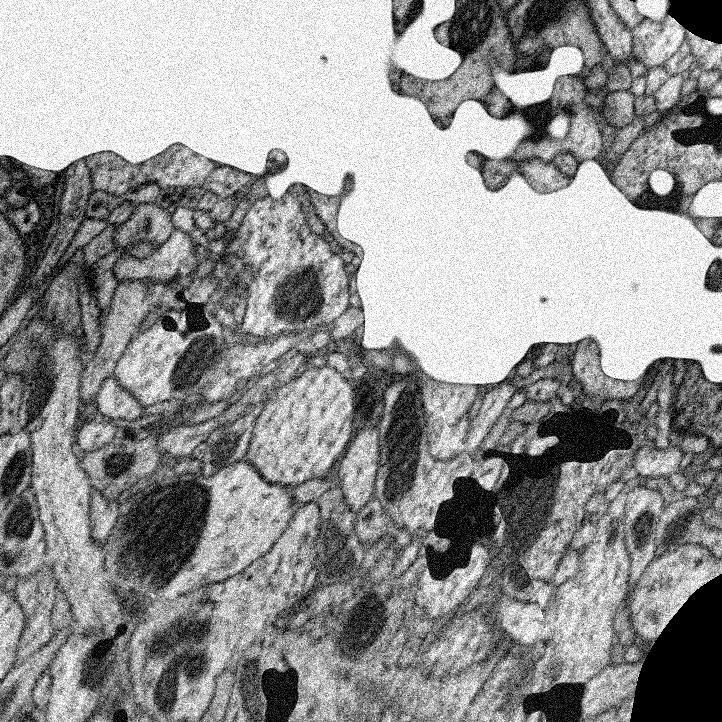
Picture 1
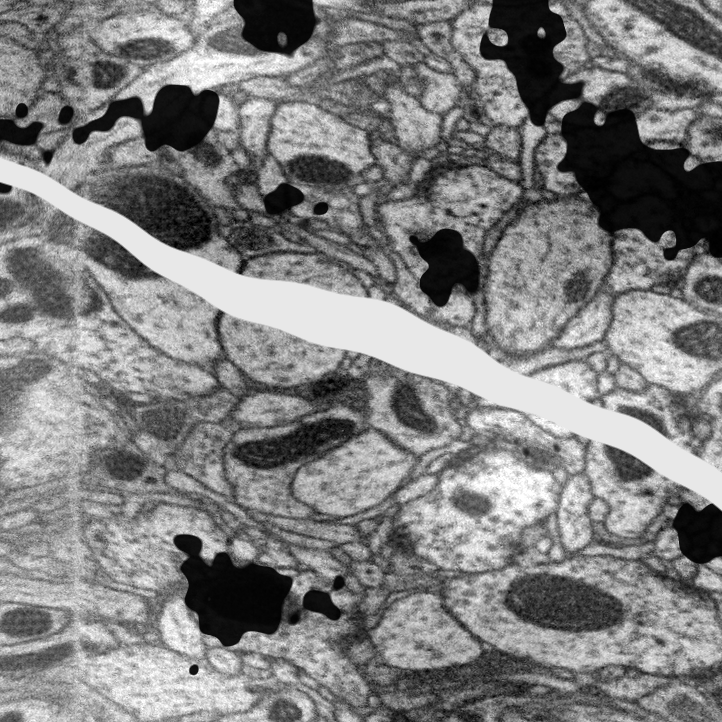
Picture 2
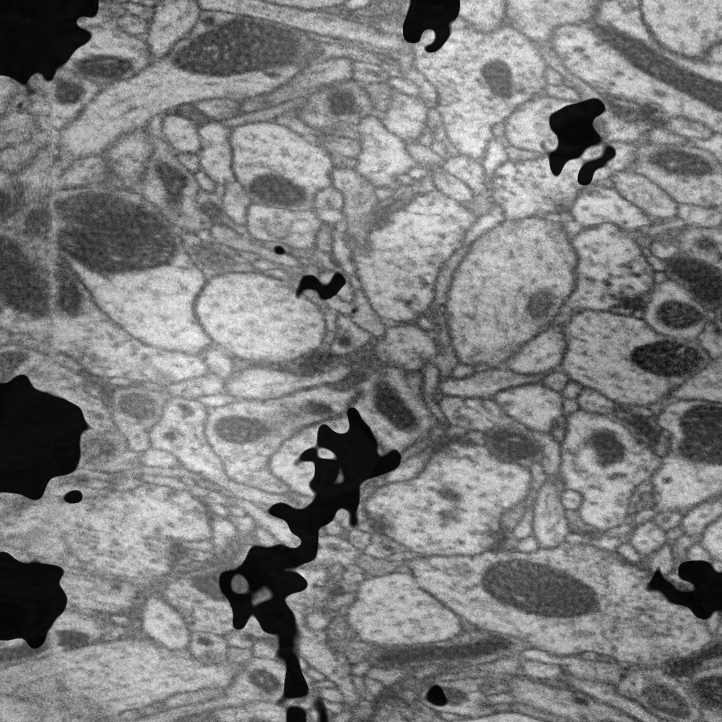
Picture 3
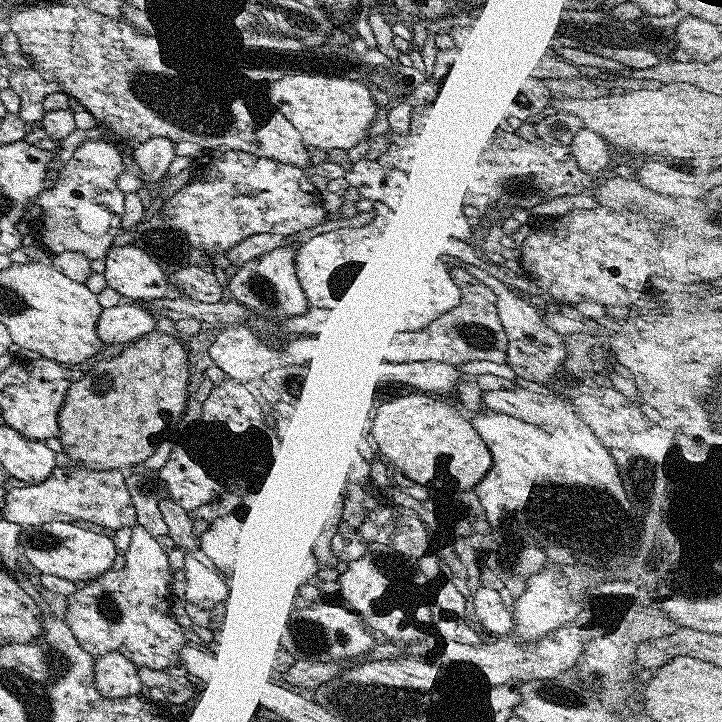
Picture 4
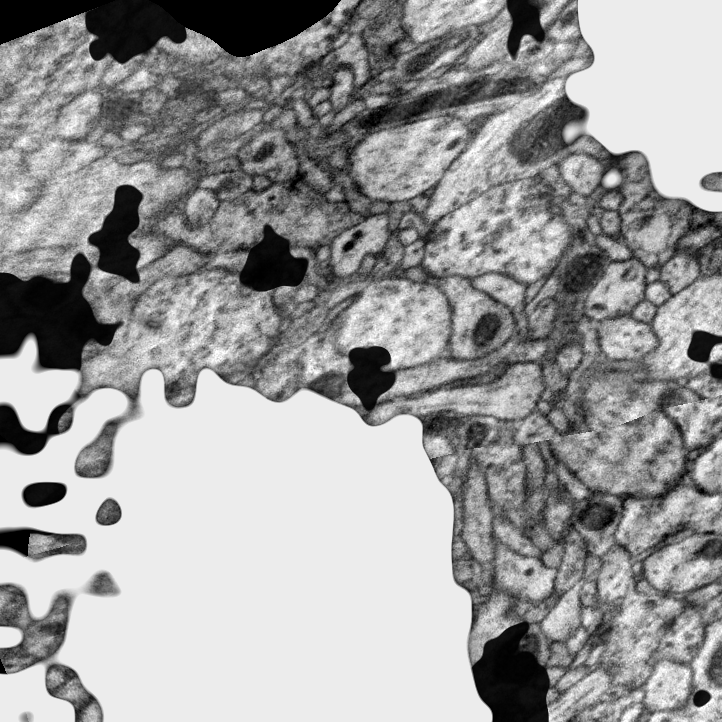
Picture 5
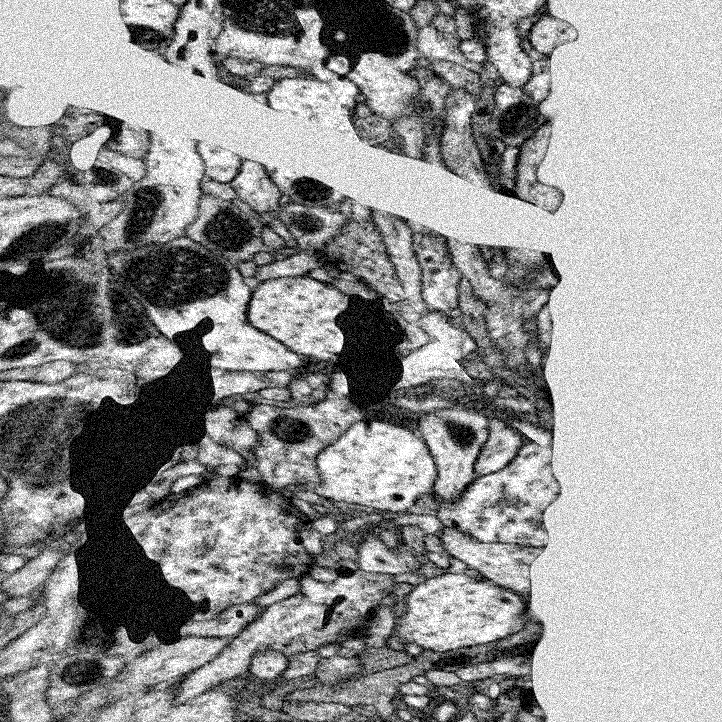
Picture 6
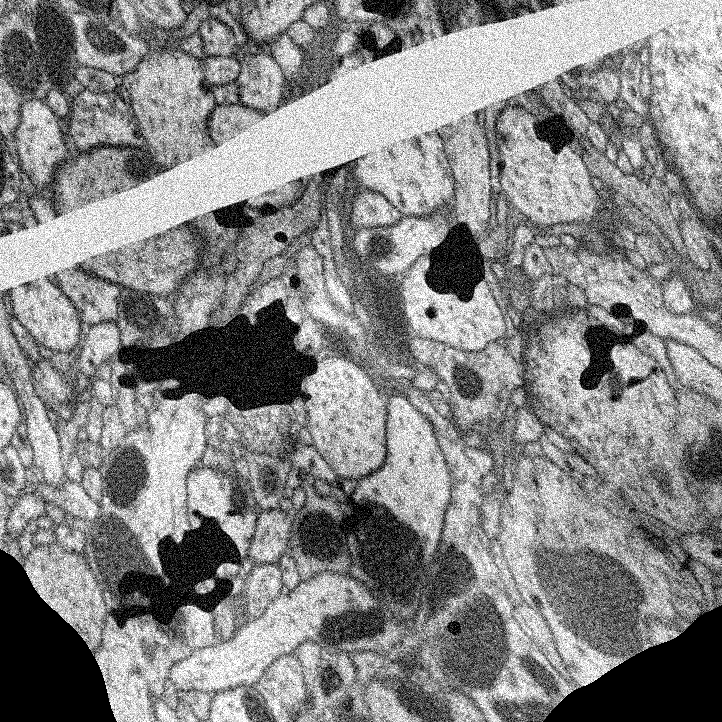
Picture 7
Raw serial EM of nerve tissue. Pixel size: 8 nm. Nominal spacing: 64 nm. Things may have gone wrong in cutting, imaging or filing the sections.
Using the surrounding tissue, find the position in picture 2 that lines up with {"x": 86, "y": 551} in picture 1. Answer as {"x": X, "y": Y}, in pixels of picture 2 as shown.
{"x": 103, "y": 146}

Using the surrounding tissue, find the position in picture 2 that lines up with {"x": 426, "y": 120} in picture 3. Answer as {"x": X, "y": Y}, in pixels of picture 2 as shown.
{"x": 464, "y": 99}

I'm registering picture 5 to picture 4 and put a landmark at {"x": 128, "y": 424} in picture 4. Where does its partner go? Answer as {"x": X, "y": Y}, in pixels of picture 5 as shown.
{"x": 605, "y": 451}

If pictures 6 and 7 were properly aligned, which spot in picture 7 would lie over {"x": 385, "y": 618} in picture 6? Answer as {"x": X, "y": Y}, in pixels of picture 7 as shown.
{"x": 579, "y": 226}

